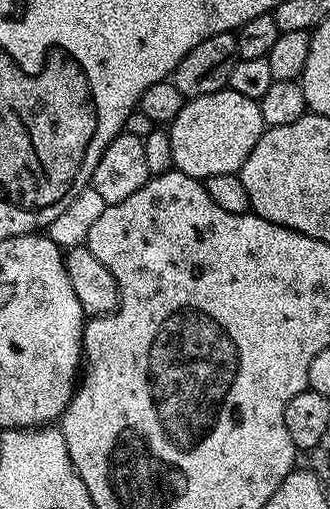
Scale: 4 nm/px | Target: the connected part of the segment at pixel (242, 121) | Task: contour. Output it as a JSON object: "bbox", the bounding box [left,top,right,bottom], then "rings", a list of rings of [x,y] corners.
{"bbox":[169,88,265,180],"rings":[[[228,88],[184,101],[169,129],[173,140],[174,169],[202,180],[221,172],[233,174],[239,171],[257,140],[261,140],[265,127],[258,101]]]}

